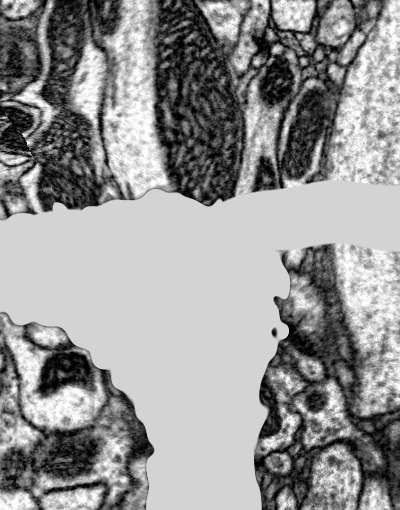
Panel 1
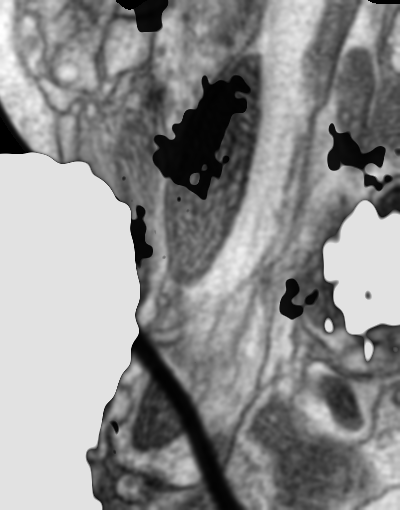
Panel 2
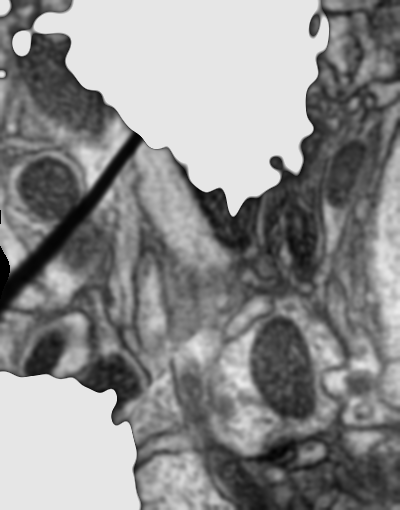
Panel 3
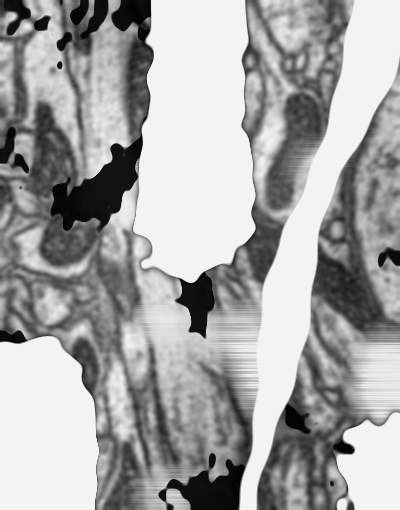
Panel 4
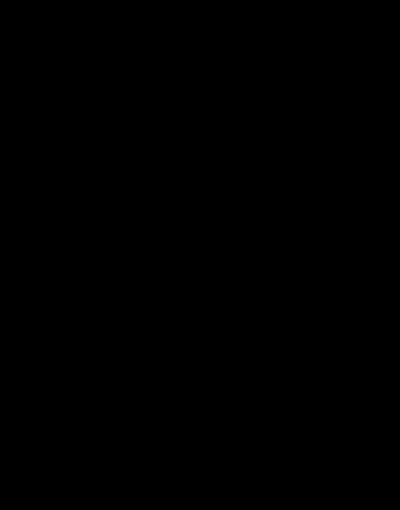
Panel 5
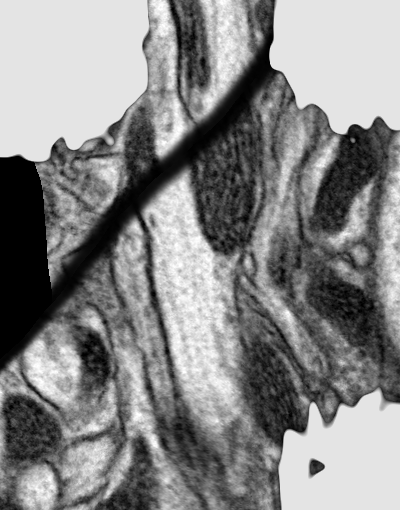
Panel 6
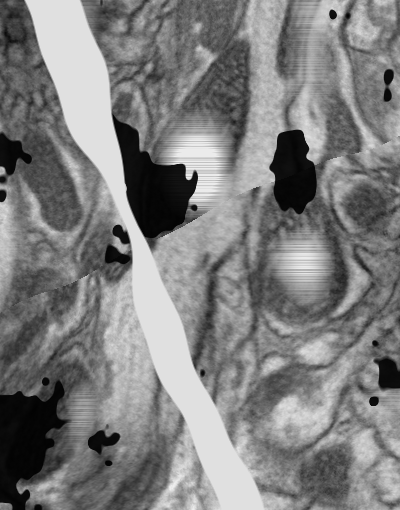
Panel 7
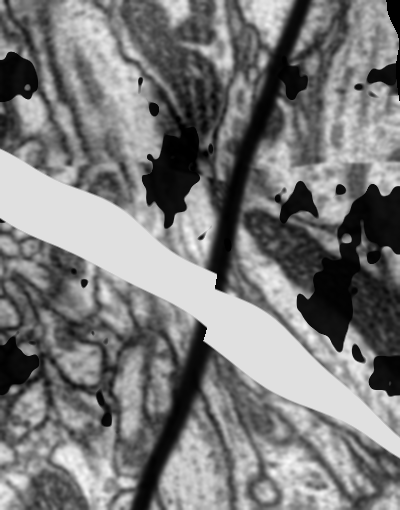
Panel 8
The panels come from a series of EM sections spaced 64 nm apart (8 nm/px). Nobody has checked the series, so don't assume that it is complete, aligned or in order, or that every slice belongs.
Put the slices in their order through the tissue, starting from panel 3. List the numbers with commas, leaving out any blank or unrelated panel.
3, 2, 1, 7, 6, 4, 8

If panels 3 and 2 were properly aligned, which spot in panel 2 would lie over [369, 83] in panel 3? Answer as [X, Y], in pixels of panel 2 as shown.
[81, 88]

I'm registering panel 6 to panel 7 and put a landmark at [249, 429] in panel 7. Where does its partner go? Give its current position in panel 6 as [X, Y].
[106, 387]

